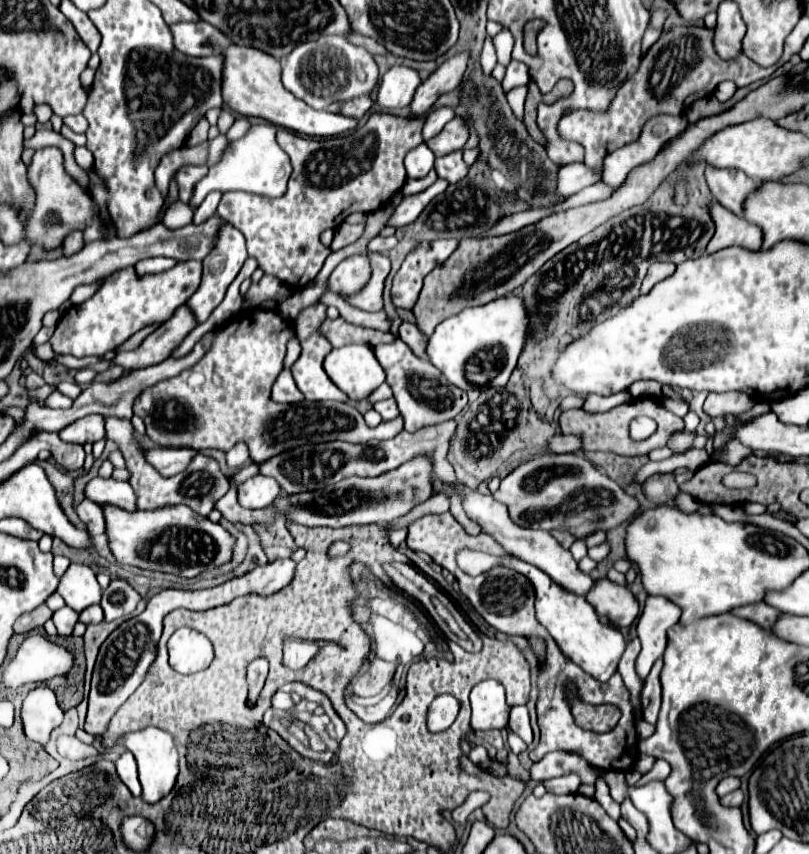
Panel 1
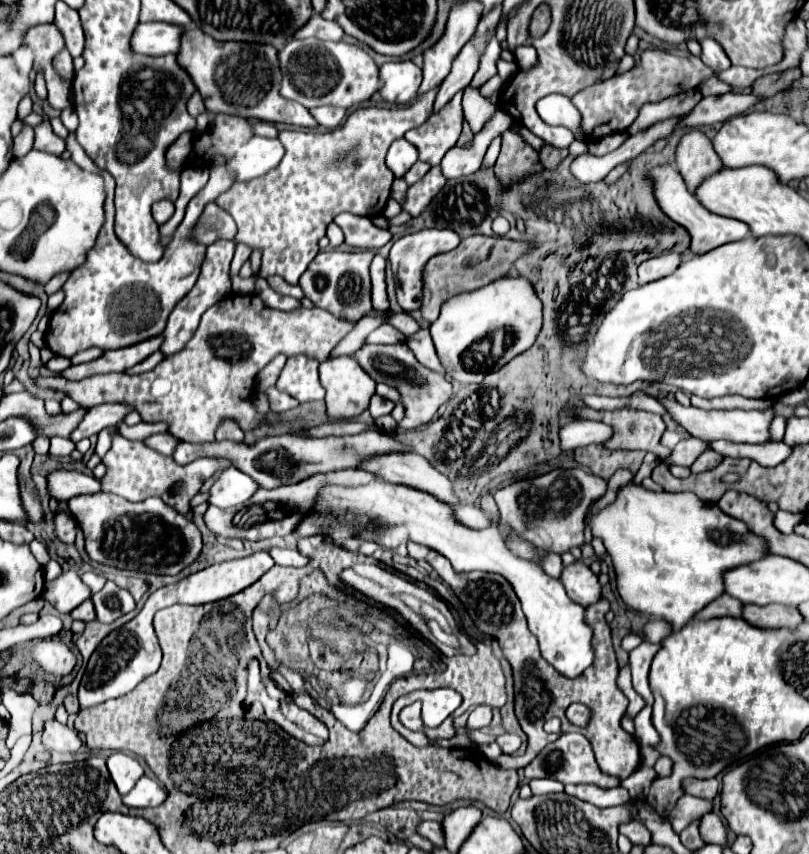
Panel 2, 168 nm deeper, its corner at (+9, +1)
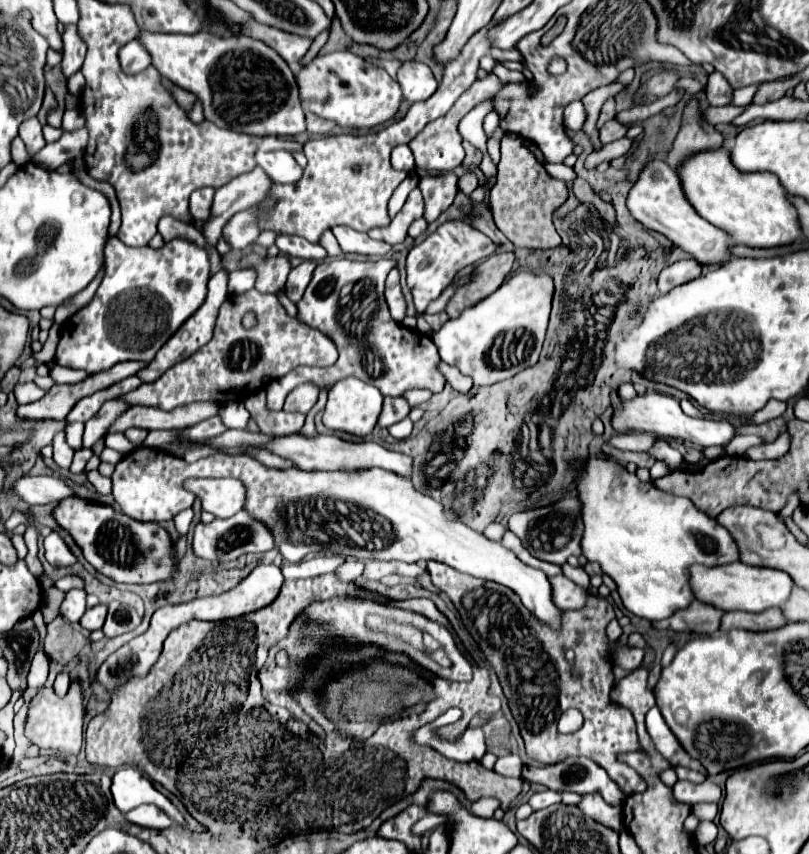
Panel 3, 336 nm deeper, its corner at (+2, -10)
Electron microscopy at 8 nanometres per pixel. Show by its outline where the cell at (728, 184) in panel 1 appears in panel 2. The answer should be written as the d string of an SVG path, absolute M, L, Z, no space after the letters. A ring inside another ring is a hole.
M690 130L676 146L676 168L688 190L694 194L706 176L722 168L722 162L712 146L712 140L700 130Z

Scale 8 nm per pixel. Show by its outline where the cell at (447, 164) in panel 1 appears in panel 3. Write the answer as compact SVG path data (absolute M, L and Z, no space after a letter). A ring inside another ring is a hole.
M465 167L463 175L459 177L459 189L461 189L465 195L471 195L471 193L477 189L477 185L479 185L479 181L477 181L477 175L475 175L475 171Z

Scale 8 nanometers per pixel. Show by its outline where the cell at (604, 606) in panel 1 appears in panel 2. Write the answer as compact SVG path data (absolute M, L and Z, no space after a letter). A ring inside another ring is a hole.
M582 562L566 566L560 574L560 582L564 584L566 594L570 596L570 600L578 602L584 608L602 598L598 576Z

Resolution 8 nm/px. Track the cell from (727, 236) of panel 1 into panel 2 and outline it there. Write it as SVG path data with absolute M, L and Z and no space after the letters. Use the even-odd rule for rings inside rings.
M656 166L656 168L650 168L646 172L648 180L652 178L652 186L654 186L654 200L658 204L658 208L662 210L662 214L666 214L672 222L680 224L682 228L686 228L686 232L690 234L690 252L694 254L706 254L722 244L728 244L728 242L736 242L736 240L742 240L750 234L748 226L740 220L730 220L726 216L716 216L714 212L706 210L698 198L694 194L690 194L686 190L686 184L684 180L680 178L678 170L674 166Z

